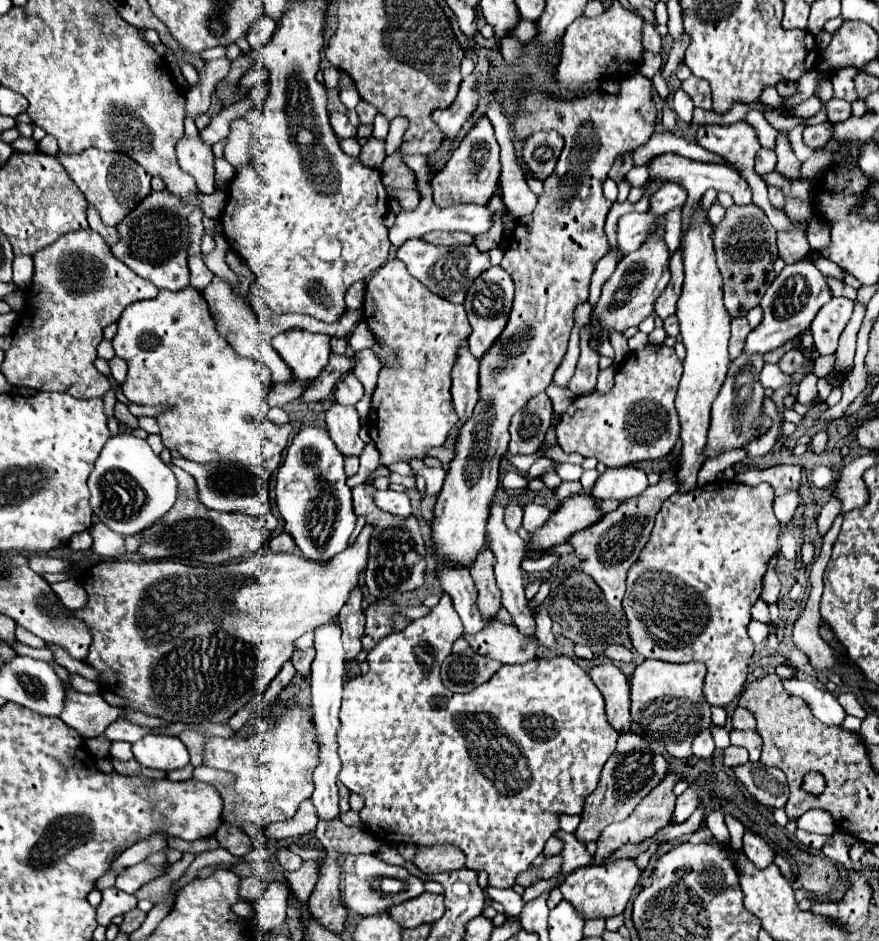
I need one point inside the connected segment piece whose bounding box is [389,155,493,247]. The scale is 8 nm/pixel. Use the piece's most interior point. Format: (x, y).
(474, 219)

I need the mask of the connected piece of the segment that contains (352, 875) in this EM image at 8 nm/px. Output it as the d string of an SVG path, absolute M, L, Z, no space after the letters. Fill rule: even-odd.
M347 855L345 857L345 869L343 869L343 873L345 873L345 885L343 885L343 901L345 901L345 907L349 911L361 913L361 915L375 915L375 913L387 911L389 907L393 907L397 903L403 903L407 899L415 899L421 893L425 893L423 881L419 877L411 875L405 867L397 867L397 865L383 863L375 855ZM383 877L391 877L391 879L403 881L405 889L401 893L397 893L397 895L383 893L381 887L379 887Z

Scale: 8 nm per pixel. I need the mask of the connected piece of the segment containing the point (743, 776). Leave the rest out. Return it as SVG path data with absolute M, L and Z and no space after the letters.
M745 763L733 769L737 779L745 785L751 797L769 809L781 809L787 803L789 787L785 773L775 767L765 767L761 763Z

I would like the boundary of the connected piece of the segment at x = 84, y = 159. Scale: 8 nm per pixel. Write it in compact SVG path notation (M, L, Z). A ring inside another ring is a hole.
M85 149L73 155L57 151L55 157L73 177L73 183L83 191L87 203L95 207L95 211L101 215L101 221L109 227L121 223L121 219L125 219L125 215L129 215L129 211L133 211L133 207L137 207L137 203L141 203L141 199L151 193L151 175L127 155L107 153L101 149Z

